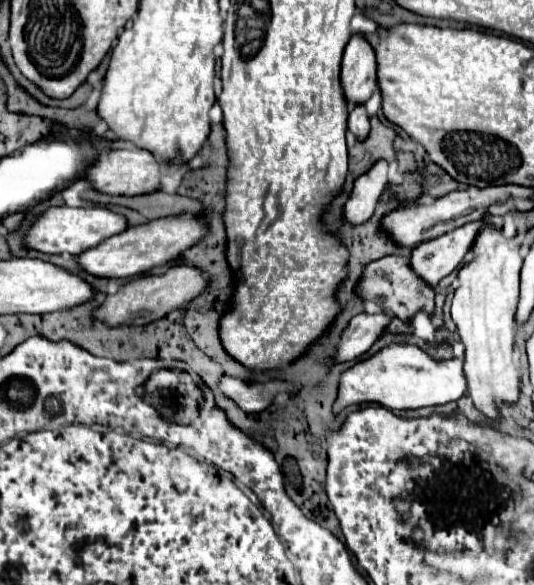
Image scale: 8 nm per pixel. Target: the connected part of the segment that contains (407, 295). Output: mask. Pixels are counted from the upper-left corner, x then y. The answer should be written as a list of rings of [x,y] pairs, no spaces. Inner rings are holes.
[[[385,256],[381,260],[375,260],[373,264],[365,266],[365,274],[361,276],[361,282],[357,284],[357,294],[363,298],[363,302],[375,304],[381,310],[387,310],[401,320],[409,320],[417,310],[425,310],[427,314],[433,312],[433,290],[427,288],[421,280],[411,276],[411,270],[407,268],[407,258],[401,256]]]

